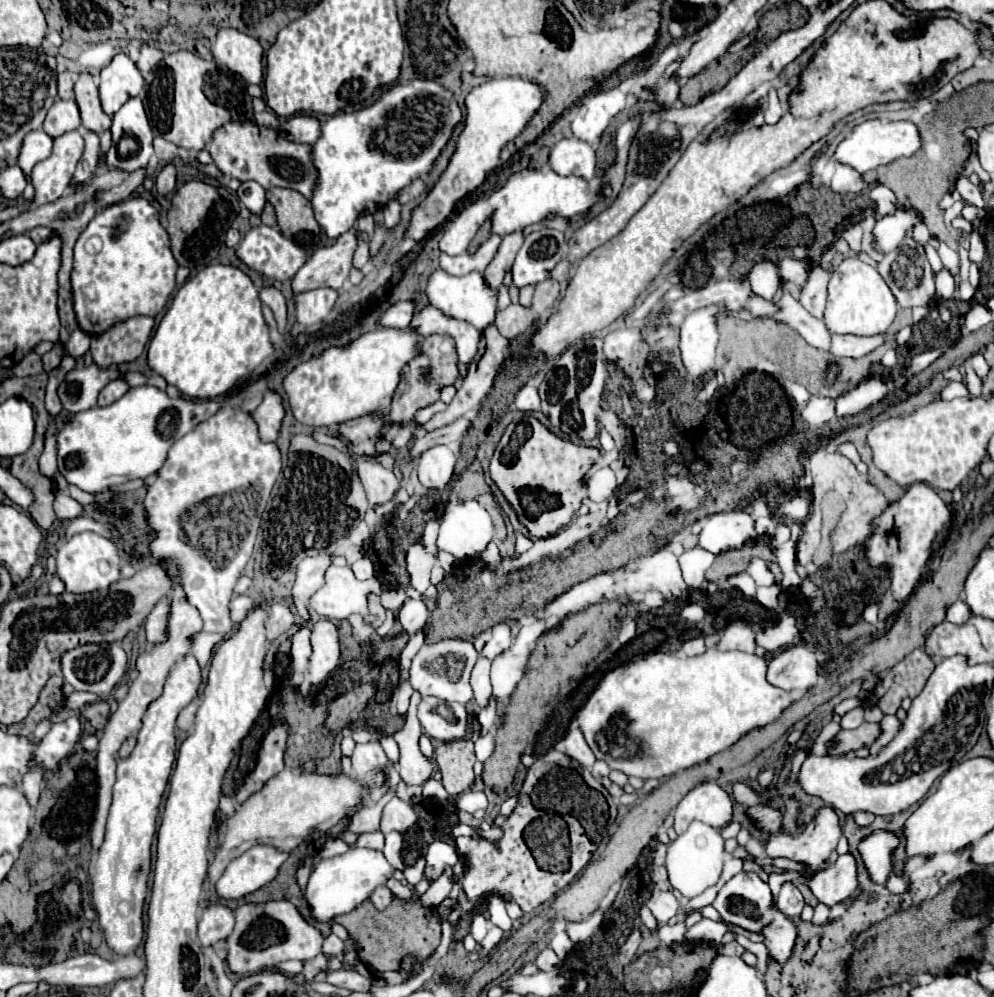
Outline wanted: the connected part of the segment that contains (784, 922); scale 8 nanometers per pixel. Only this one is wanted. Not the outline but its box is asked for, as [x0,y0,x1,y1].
[711,873,795,961]

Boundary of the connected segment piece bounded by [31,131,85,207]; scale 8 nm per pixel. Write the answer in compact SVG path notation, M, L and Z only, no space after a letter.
M69 131L53 141L49 159L43 159L31 171L31 185L35 187L31 207L53 203L63 196L83 155L83 147L79 131Z

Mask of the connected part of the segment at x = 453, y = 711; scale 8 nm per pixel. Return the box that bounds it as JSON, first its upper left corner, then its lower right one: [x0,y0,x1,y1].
[417,697,469,741]

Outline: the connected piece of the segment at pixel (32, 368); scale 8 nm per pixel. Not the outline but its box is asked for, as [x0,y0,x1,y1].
[13,351,43,377]

